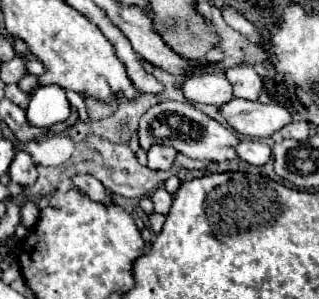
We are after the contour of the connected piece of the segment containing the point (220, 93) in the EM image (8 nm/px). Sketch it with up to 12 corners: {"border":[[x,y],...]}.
{"border":[[191,74],[183,82],[189,102],[227,104],[233,86],[223,74]]}

